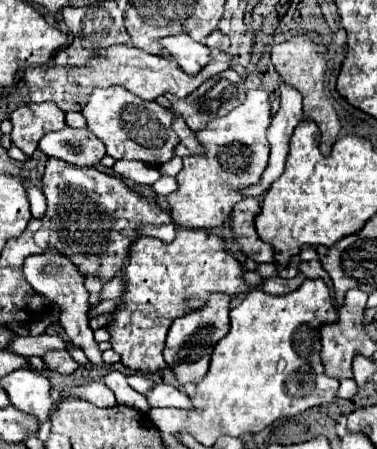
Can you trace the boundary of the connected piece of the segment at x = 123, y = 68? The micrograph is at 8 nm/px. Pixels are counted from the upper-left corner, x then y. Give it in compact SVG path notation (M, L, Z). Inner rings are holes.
M112 45L106 49L94 51L94 61L80 65L80 67L60 67L60 65L40 65L40 67L28 67L24 71L24 81L30 89L30 99L34 103L52 101L56 103L64 113L68 111L82 111L88 103L88 95L96 87L112 87L120 85L134 95L142 97L144 101L156 101L164 93L172 93L176 97L188 97L192 91L200 87L206 79L216 75L218 71L226 71L230 67L228 61L212 61L202 73L190 77L188 73L182 73L180 65L176 61L170 61L166 57L150 55L142 49L128 47L128 45Z

